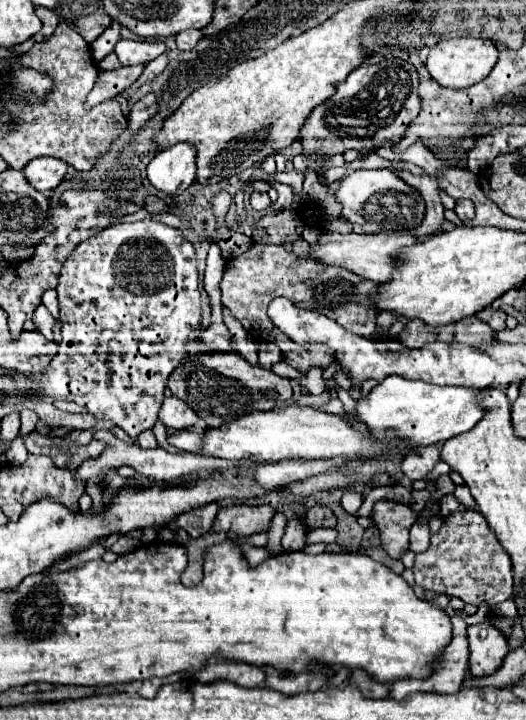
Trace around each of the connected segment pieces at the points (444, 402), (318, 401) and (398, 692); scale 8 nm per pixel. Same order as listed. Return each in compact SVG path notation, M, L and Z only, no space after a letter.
M393 374L379 382L367 398L359 400L355 412L371 432L377 432L377 438L383 438L385 428L393 428L395 434L405 438L411 446L431 446L471 430L487 412L481 406L485 392L487 388L437 386Z
M325 390L321 396L299 396L295 400L297 406L325 406L329 402L329 390Z
M459 612L451 616L453 622L453 644L447 646L447 654L443 654L443 666L439 668L439 674L435 678L425 678L423 682L395 682L391 686L391 698L403 700L409 694L415 692L435 692L435 694L455 694L461 688L461 682L465 680L465 668L469 662L469 646L467 646L467 624L461 618Z

